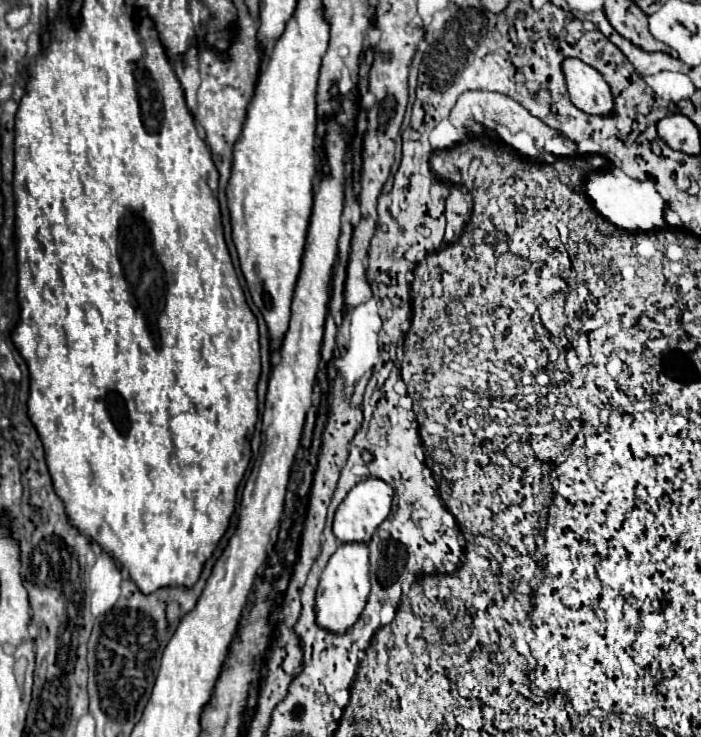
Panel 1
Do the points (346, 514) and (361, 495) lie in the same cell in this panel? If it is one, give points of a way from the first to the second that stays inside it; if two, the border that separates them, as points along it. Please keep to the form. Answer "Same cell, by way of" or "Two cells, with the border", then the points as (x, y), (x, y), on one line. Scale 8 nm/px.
Same cell, by way of (353, 505)

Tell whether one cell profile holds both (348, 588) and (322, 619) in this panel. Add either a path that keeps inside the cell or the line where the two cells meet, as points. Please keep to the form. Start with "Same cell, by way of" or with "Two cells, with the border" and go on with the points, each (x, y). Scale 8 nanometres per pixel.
Same cell, by way of (333, 604)

